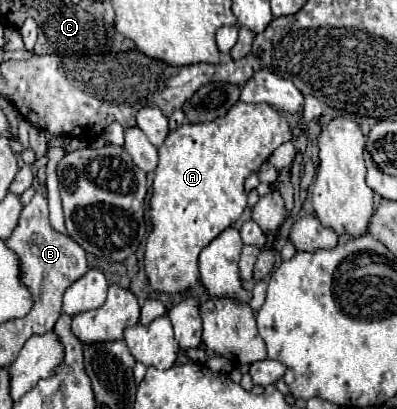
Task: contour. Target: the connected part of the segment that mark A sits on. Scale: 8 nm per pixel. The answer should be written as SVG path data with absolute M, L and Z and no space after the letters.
M235 103L225 117L217 117L209 123L183 123L171 131L165 143L159 147L159 165L153 175L153 197L151 197L151 221L153 231L147 237L145 249L145 273L149 285L155 291L169 295L185 293L197 283L199 277L199 253L205 249L219 233L235 225L247 207L243 183L245 179L259 171L269 155L283 143L291 141L293 133L285 117L267 103Z

